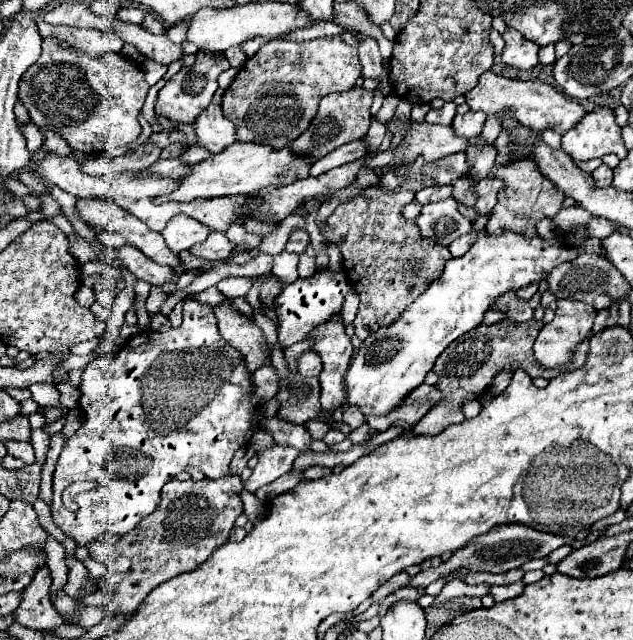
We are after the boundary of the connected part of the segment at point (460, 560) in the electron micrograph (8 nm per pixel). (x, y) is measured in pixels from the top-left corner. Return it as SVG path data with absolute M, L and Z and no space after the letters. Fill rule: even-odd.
M503 523L503 525L495 525L491 531L487 531L485 535L479 535L475 539L471 539L471 543L467 543L467 547L455 551L447 561L443 561L439 567L429 567L425 571L421 571L419 575L411 577L407 573L399 573L393 575L391 579L387 579L383 585L379 585L379 589L371 595L371 601L379 601L387 595L391 595L395 589L405 587L407 583L417 585L417 587L427 587L433 581L437 581L439 577L447 577L457 569L469 569L469 571L481 571L481 573L505 573L511 569L519 569L523 563L531 561L531 559L543 559L547 557L551 551L555 551L561 545L573 545L575 539L571 537L563 537L563 535L553 535L553 533L543 533L537 529L531 529L527 525L521 523Z

